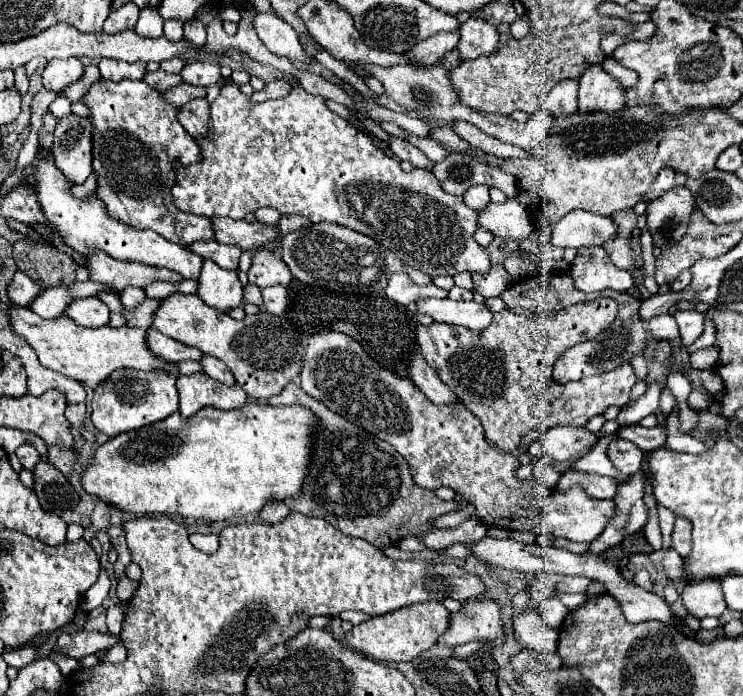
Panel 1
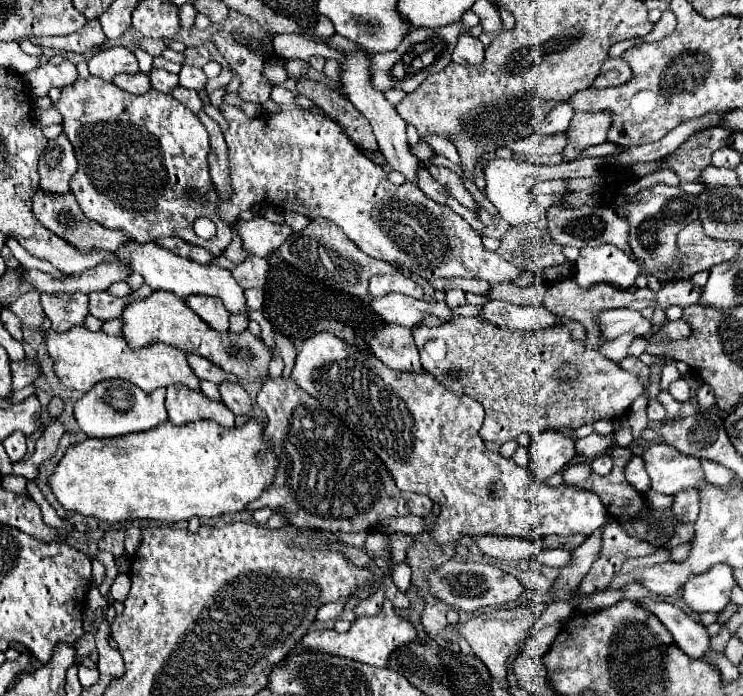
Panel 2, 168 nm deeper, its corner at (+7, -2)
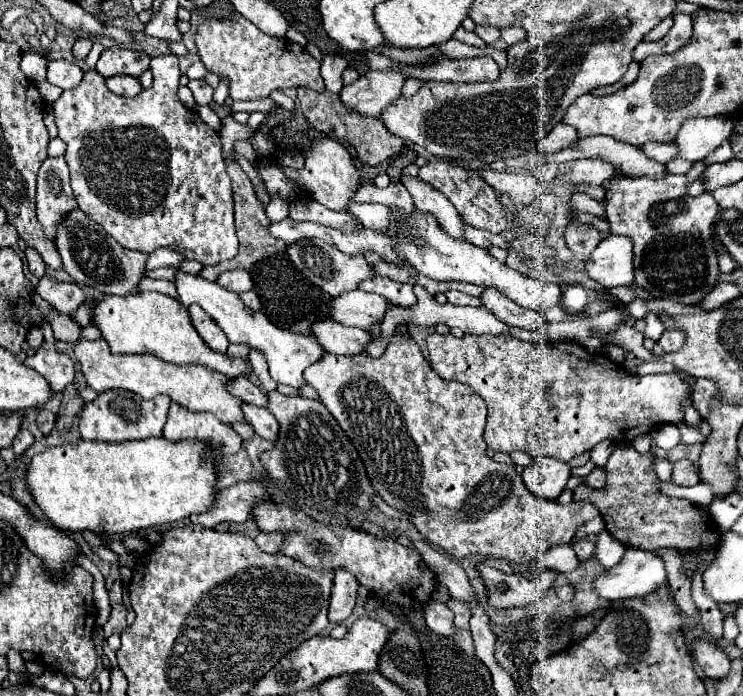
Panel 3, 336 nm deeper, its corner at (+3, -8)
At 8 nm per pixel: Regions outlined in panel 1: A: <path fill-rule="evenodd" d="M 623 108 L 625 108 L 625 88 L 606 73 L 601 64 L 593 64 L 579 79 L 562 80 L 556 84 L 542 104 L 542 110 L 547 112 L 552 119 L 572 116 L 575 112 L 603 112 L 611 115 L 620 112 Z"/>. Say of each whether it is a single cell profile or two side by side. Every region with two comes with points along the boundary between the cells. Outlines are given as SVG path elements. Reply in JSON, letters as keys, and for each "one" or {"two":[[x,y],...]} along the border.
{"A":{"two":[[578,79],[576,95],[577,111]]}}

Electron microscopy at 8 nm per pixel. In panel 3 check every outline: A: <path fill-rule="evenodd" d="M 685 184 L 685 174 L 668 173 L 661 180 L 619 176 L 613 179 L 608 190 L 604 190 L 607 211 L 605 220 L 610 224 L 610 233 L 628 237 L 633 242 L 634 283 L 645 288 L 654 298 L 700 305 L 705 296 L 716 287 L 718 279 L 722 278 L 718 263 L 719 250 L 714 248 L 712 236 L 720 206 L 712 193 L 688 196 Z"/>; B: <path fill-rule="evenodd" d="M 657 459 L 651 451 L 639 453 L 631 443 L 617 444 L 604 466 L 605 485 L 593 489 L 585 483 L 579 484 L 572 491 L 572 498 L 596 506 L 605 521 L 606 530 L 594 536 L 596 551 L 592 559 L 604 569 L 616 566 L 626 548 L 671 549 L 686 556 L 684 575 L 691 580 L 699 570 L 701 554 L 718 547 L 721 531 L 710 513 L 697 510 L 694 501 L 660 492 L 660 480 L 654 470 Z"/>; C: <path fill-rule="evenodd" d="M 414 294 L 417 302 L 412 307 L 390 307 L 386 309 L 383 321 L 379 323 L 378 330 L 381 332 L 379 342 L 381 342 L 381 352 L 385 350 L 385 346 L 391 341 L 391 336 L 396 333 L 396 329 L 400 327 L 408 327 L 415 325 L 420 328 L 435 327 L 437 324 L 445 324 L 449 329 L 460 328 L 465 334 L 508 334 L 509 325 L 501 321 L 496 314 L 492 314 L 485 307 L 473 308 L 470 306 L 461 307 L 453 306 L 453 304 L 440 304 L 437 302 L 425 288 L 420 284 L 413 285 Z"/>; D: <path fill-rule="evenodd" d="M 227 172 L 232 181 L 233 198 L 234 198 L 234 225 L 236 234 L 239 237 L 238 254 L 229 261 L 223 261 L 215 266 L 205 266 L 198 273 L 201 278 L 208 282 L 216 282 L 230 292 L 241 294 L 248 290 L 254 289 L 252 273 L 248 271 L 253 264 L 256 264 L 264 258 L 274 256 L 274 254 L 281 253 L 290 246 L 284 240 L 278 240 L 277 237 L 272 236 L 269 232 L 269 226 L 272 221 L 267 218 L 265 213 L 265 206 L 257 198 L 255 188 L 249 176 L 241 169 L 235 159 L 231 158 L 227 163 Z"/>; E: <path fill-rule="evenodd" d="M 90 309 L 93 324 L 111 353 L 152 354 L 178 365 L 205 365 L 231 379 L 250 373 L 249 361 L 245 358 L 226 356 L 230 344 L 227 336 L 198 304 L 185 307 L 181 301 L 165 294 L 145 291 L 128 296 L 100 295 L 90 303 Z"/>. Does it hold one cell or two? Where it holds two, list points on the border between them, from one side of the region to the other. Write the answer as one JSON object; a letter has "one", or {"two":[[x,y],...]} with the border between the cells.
{"A":"one","B":{"two":[[606,528],[610,535],[626,547]]},"C":"one","D":{"two":[[247,269],[225,270],[216,280]]},"E":{"two":[[187,307],[190,323],[204,343],[217,352],[225,353]]}}

